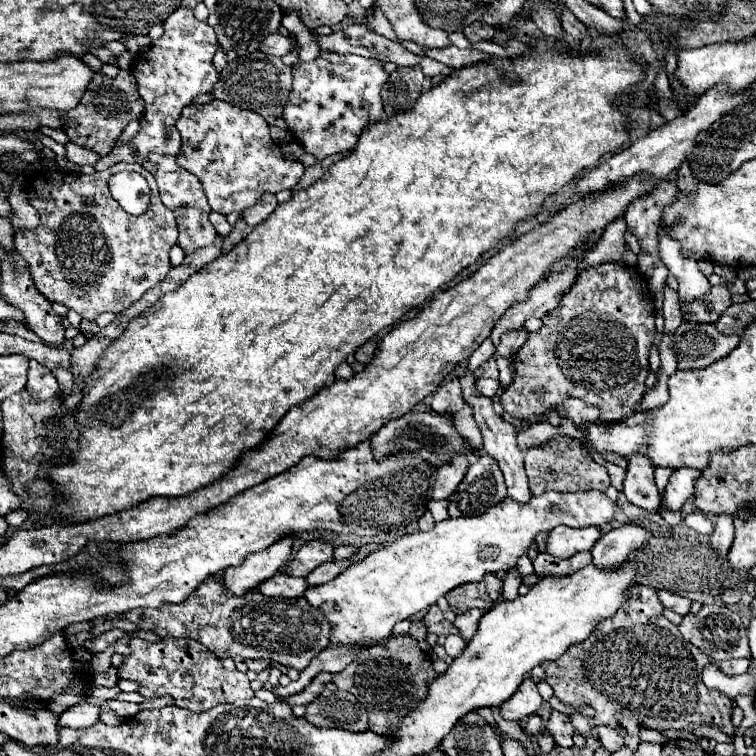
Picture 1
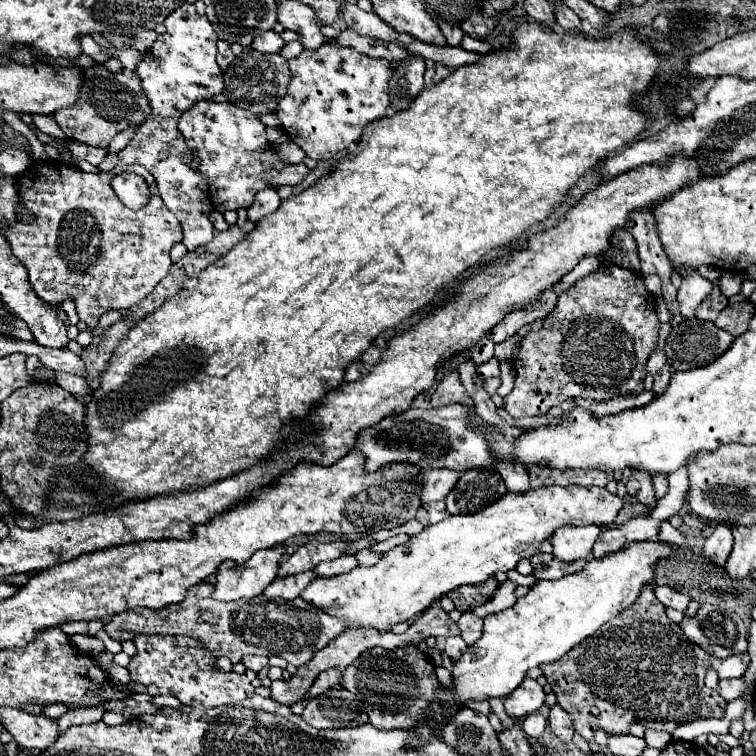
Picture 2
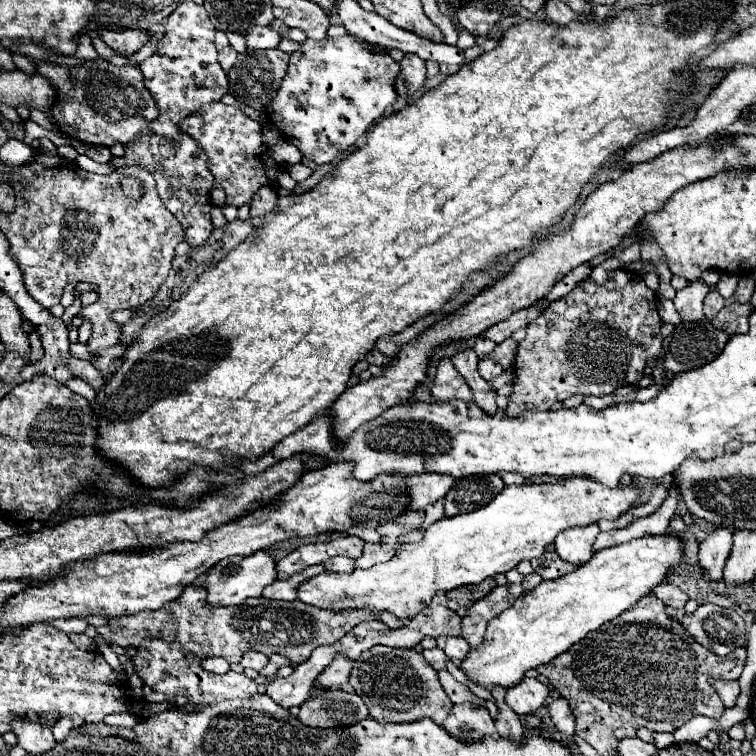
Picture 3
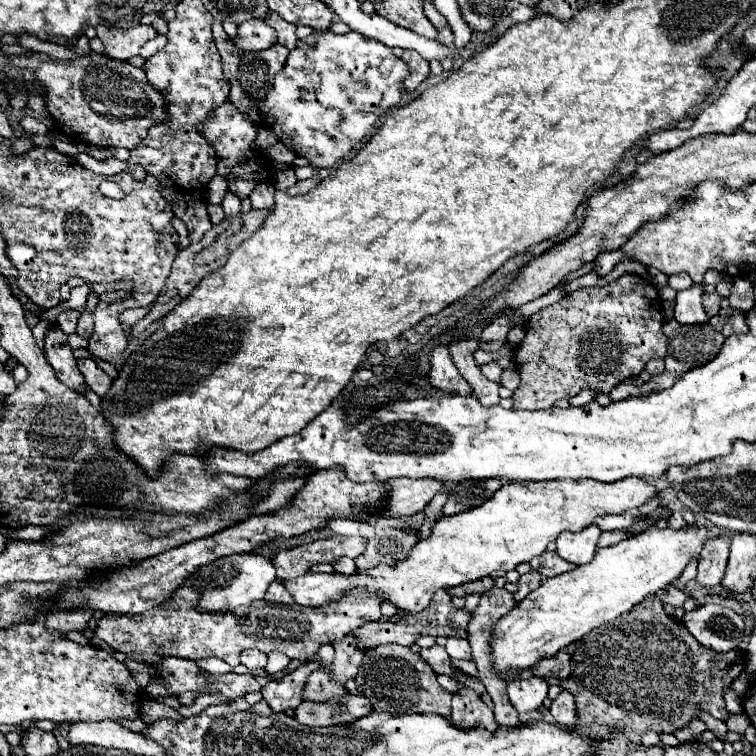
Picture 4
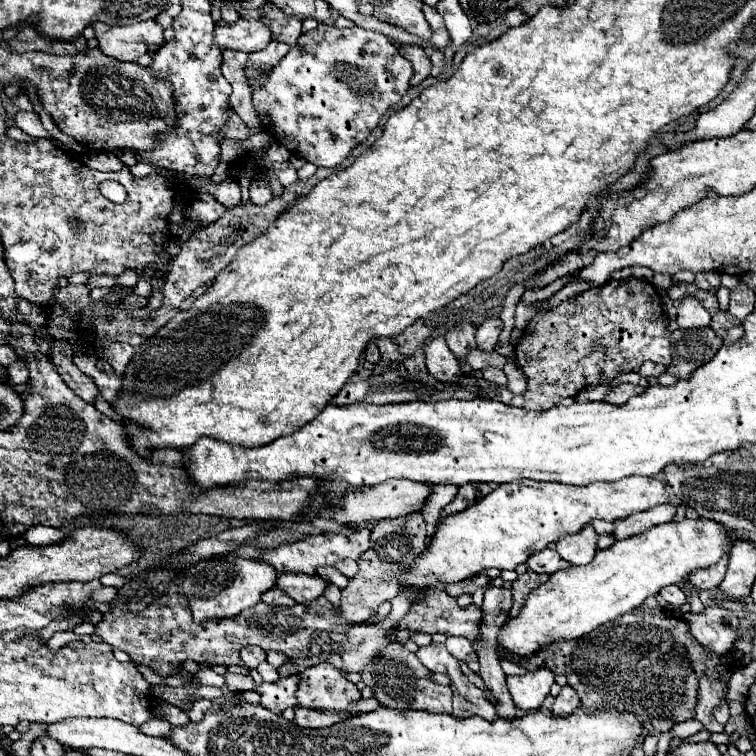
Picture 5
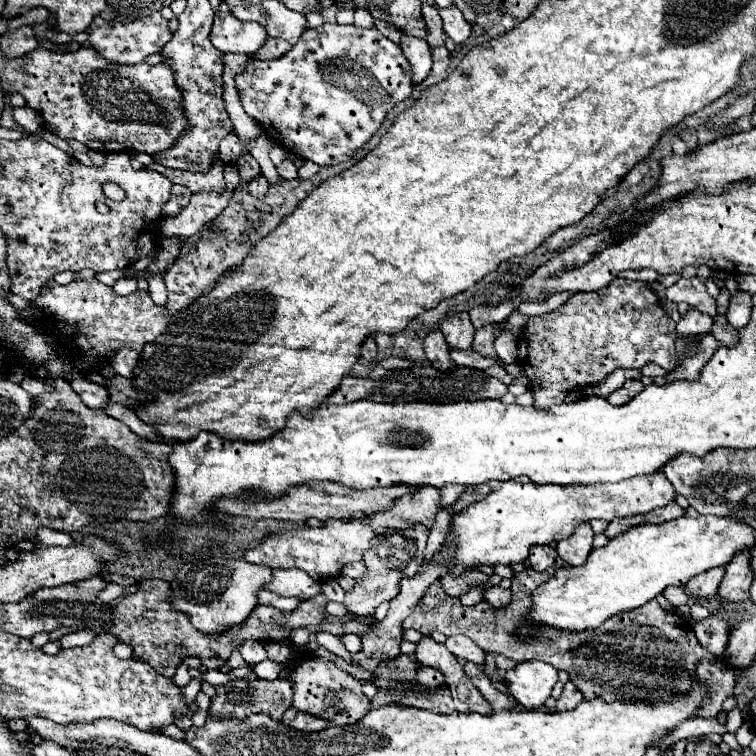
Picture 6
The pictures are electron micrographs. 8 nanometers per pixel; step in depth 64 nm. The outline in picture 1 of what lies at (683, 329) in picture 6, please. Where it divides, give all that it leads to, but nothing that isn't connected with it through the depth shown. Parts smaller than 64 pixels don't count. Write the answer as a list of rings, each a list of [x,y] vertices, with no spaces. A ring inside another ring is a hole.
[[[664,222],[658,228],[658,240],[660,240],[660,260],[664,262],[664,266],[670,270],[670,274],[678,280],[680,288],[680,300],[692,302],[698,300],[700,296],[708,294],[710,284],[706,280],[706,276],[698,270],[698,262],[694,258],[688,258],[682,254],[680,242],[676,242],[676,238],[668,236],[668,232],[664,232]]]

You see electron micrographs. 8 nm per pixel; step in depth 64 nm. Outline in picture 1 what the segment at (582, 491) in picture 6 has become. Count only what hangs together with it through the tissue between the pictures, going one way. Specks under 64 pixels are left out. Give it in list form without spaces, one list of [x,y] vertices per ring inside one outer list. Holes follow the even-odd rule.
[[[598,490],[566,494],[546,492],[532,498],[528,504],[504,498],[482,516],[448,518],[428,532],[416,530],[380,546],[364,560],[348,566],[334,580],[308,588],[304,596],[314,608],[322,608],[326,620],[332,624],[330,644],[358,652],[388,638],[396,622],[430,608],[452,588],[466,582],[480,582],[486,574],[512,568],[516,560],[528,552],[538,532],[552,530],[560,524],[570,528],[604,526],[612,520],[616,508],[618,506]]]

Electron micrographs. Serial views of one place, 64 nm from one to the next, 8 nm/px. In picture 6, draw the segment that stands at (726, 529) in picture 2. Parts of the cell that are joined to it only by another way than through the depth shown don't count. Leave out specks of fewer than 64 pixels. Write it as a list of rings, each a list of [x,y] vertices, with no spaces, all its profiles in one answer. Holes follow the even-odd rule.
[[[712,568],[708,572],[702,572],[700,576],[694,576],[686,584],[686,590],[690,590],[694,598],[714,596],[718,586],[720,586],[720,582],[722,582],[722,576],[724,576],[724,568]]]

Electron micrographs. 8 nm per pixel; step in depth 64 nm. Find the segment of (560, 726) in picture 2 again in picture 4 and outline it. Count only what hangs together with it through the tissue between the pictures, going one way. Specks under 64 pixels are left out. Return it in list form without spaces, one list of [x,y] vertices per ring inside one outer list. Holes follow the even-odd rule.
[[[566,690],[558,694],[558,698],[550,706],[550,714],[554,716],[554,722],[558,726],[564,726],[572,730],[576,726],[576,706],[574,706],[574,696]]]

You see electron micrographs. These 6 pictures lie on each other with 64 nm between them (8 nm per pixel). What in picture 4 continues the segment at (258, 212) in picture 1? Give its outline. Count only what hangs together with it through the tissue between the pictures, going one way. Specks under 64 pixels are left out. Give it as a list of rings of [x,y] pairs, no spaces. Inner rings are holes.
[[[260,182],[254,192],[250,194],[250,202],[252,202],[252,208],[254,210],[266,210],[266,208],[272,208],[274,206],[274,192],[276,188],[268,182]]]

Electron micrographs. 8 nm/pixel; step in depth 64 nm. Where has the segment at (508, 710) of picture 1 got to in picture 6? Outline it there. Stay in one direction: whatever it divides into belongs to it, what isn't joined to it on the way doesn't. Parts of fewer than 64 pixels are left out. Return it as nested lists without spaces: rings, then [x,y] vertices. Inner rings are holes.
[[[524,662],[506,672],[506,684],[514,700],[526,710],[544,706],[558,680],[558,670],[546,662]]]

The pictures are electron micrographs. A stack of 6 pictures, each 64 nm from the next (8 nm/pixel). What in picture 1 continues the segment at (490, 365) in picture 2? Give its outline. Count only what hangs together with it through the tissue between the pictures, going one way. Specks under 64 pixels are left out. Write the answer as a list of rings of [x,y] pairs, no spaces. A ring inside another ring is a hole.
[[[494,358],[482,362],[480,368],[474,372],[474,376],[476,376],[476,378],[498,378],[498,368],[496,368]]]

